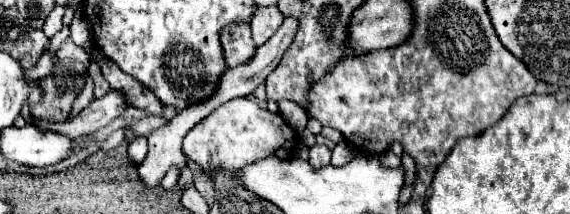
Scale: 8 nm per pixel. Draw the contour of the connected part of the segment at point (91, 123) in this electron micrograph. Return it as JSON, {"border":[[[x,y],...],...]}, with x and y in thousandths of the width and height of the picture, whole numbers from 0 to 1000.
{"border":[[[191,421],[181,458],[163,467],[125,570],[107,570],[107,579],[89,579],[89,570],[72,570],[72,561],[61,561],[61,570],[79,607],[107,617],[107,626],[118,626],[121,645],[139,645],[139,636],[163,626],[167,607],[188,589],[195,561],[216,542],[223,523],[223,505],[226,495],[219,495],[219,458],[212,458],[212,439],[205,439],[205,421]]]}

